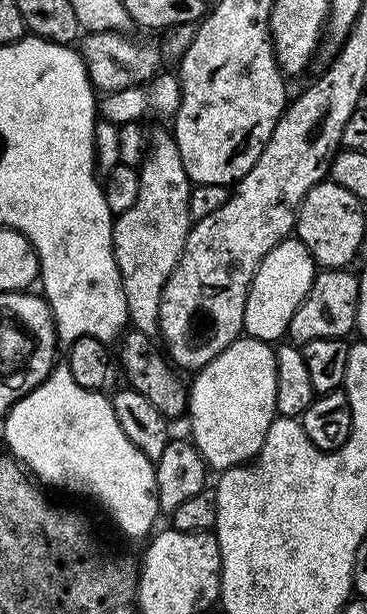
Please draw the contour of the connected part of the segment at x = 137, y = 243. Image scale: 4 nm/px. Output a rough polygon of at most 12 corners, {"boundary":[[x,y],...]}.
{"boundary":[[173,131],[148,136],[114,221],[128,320],[159,331],[192,227]]}

